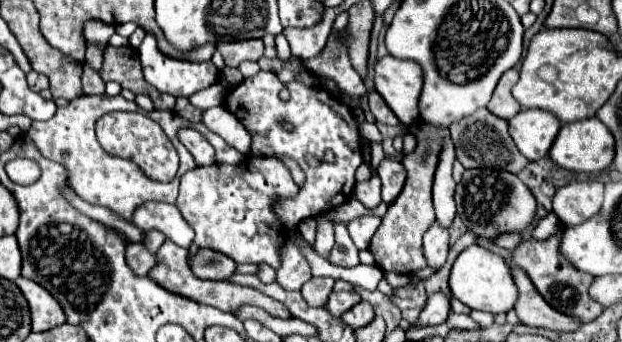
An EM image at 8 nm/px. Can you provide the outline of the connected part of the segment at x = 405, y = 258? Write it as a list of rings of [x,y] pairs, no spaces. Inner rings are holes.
[[[416,123],[410,131],[416,135],[418,145],[402,161],[402,165],[408,171],[408,179],[406,179],[400,195],[390,203],[390,207],[388,207],[386,215],[382,217],[382,223],[380,223],[378,231],[374,233],[370,247],[368,247],[376,259],[376,265],[384,273],[392,271],[392,273],[400,273],[400,275],[412,275],[414,271],[420,271],[426,267],[426,257],[424,257],[424,249],[422,249],[422,235],[428,231],[428,227],[436,219],[434,207],[432,207],[432,177],[434,177],[434,169],[438,163],[442,139],[450,133],[442,131],[438,127],[430,127],[426,123]]]

